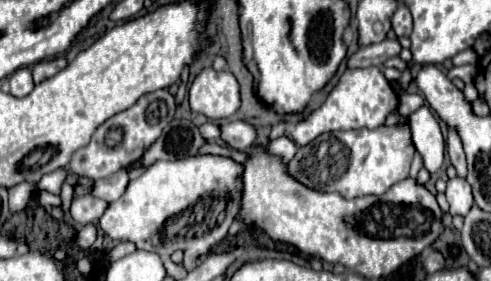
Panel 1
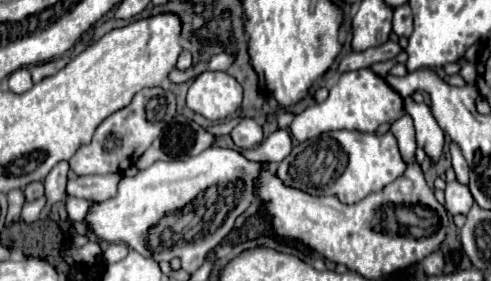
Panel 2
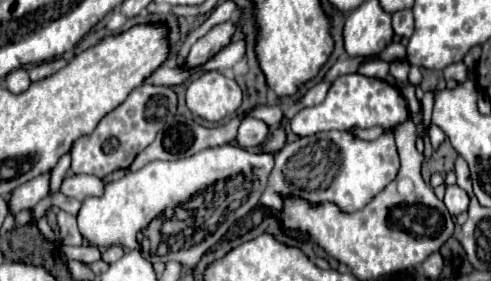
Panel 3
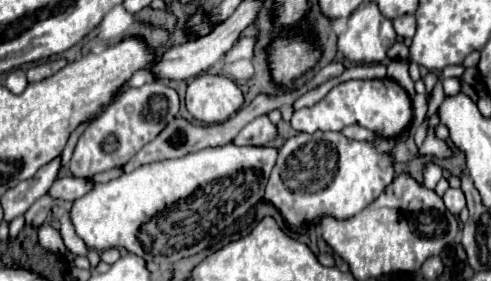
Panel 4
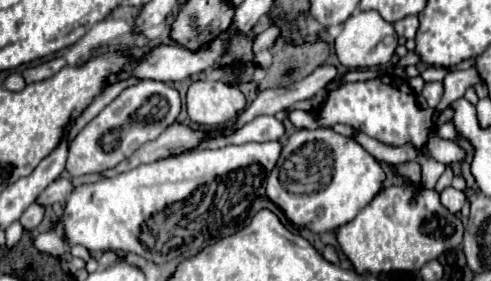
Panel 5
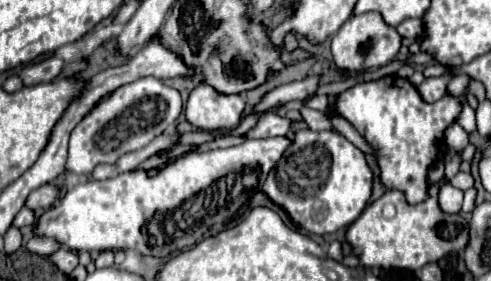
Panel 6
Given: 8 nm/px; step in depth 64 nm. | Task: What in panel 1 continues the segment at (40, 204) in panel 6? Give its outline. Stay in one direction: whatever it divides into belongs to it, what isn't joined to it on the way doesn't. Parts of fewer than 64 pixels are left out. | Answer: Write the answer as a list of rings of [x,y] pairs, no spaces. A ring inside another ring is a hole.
[[[120,170],[120,172],[112,174],[112,176],[94,180],[92,196],[98,196],[98,198],[102,198],[106,202],[116,202],[124,194],[124,188],[128,186],[128,182],[130,182],[128,170]]]

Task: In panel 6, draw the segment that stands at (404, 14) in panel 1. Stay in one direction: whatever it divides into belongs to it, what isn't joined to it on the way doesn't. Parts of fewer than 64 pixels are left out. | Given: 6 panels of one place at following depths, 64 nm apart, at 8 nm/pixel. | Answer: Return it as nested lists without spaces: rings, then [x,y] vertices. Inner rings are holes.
[[[408,18],[402,24],[398,24],[396,30],[404,38],[416,38],[422,32],[422,20],[420,18]]]

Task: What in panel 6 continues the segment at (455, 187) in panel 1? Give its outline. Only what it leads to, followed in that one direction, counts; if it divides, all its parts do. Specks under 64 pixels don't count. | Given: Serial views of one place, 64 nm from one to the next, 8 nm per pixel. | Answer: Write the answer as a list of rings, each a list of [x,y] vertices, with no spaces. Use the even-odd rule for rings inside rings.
[[[444,184],[440,188],[440,196],[438,196],[438,204],[444,212],[448,214],[458,214],[460,206],[462,206],[462,190],[454,188],[452,184]]]

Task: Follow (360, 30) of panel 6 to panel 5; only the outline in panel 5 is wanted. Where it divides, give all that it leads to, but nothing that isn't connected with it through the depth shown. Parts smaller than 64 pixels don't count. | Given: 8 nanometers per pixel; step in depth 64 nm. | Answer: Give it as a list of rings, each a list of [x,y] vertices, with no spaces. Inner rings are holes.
[[[356,10],[344,22],[342,34],[334,40],[334,50],[338,54],[338,60],[348,68],[386,66],[392,60],[396,46],[398,46],[398,36],[394,32],[394,26],[386,22],[376,10]]]

